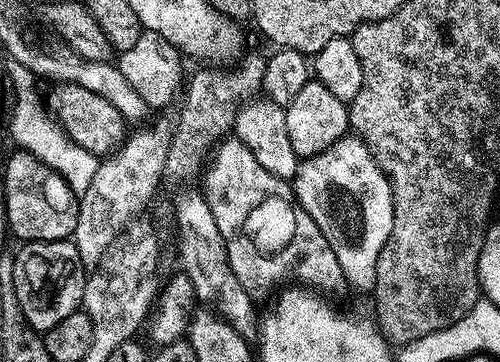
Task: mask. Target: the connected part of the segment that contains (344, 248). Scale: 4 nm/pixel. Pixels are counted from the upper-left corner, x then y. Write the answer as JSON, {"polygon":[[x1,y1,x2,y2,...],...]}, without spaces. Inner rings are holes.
{"polygon":[[354,137,339,139,339,149,349,151,347,155,341,155,341,159,345,161,343,167,361,169,361,197,365,197,367,223,363,229,365,231,363,239,330,239,329,249,333,249,341,265,341,273,347,279,348,288,356,287,359,291,371,293,374,292,377,281,377,257,381,257,381,249,385,241,391,239,393,233,393,193,385,173,379,168,377,161,373,161,373,155,369,153,369,149,360,139],[369,195,373,195,373,203,369,203]]}

